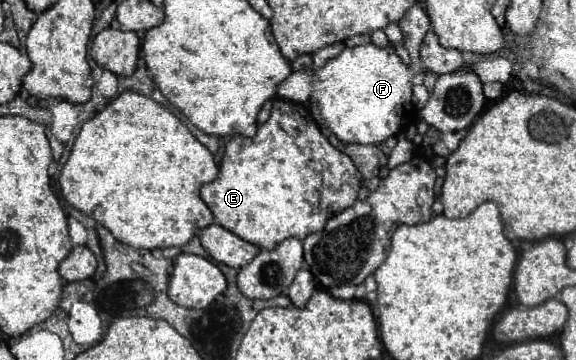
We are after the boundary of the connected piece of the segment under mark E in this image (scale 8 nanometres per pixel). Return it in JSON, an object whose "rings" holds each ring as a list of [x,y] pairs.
{"rings":[[[276,98],[270,118],[258,126],[256,136],[232,136],[224,150],[224,160],[218,168],[214,182],[202,186],[200,196],[214,214],[214,220],[252,242],[258,248],[274,248],[286,238],[304,240],[312,232],[320,232],[330,216],[342,212],[356,202],[362,176],[358,174],[352,160],[336,150],[328,138],[316,126],[308,106],[300,106],[294,100]]]}

